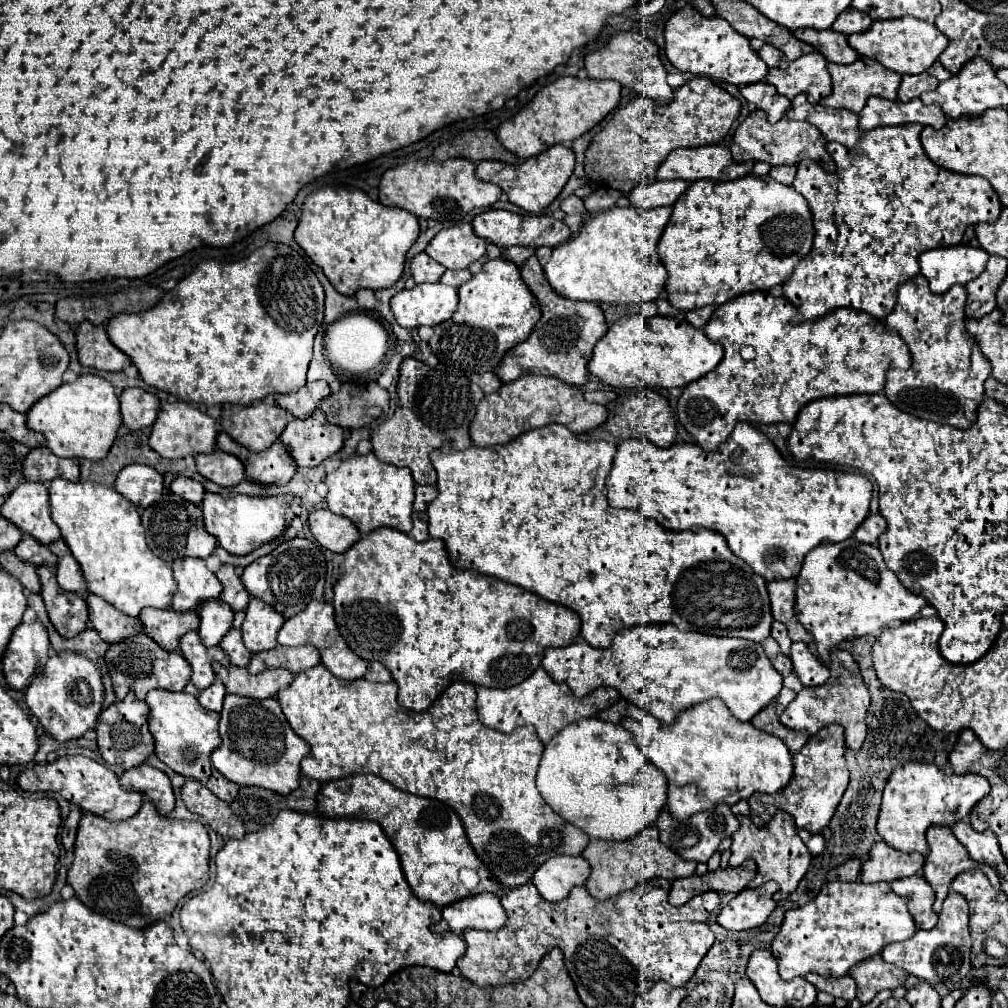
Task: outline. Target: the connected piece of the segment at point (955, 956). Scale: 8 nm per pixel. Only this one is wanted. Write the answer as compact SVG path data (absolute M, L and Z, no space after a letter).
M954 890L948 892L940 920L932 930L918 930L908 942L892 942L882 950L882 958L908 974L914 974L916 978L938 984L944 982L948 986L958 986L968 972L970 966L970 934L968 934L968 904L962 894L956 894Z

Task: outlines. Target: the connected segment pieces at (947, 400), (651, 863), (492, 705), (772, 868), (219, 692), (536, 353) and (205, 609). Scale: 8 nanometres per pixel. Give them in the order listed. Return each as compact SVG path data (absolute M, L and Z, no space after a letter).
M922 274L914 276L912 280L900 286L898 302L888 314L886 326L894 328L900 334L900 338L908 344L912 354L912 366L908 370L888 370L884 394L902 412L918 416L922 420L950 424L954 428L970 428L976 422L976 408L984 400L984 382L990 376L990 362L976 346L972 334L965 330L966 301L966 288L959 284L952 286L952 290L944 294L932 294L932 290L928 288L928 280Z
M656 826L644 828L640 834L636 834L636 838L630 838L626 842L590 840L590 844L584 848L582 856L588 860L588 864L592 868L592 874L586 880L586 888L598 900L606 900L606 898L618 896L620 892L634 890L642 882L652 880L652 878L666 878L666 880L688 878L696 870L696 862L680 858L676 852L672 852L668 846L664 846L658 840Z
M542 666L518 686L512 686L512 688L480 688L478 686L476 690L478 690L476 710L484 726L498 732L512 732L518 726L532 724L544 744L548 744L570 722L596 716L600 710L610 708L620 698L620 694L614 688L596 688L588 696L576 698L566 684L552 682L552 678Z
M776 812L774 818L758 828L752 824L752 820L748 816L738 816L740 820L740 828L738 832L732 836L732 856L730 856L730 866L742 866L742 862L746 860L754 860L758 866L758 874L756 878L748 884L748 888L758 888L768 880L774 880L780 884L780 890L774 894L774 900L780 902L786 896L790 896L790 892L796 890L798 882L802 880L802 876L806 874L812 854L808 852L808 848L804 846L804 842L798 836L798 828L794 824L794 818L786 812Z
M216 678L212 686L208 686L206 690L200 692L198 702L200 702L206 710L220 712L220 710L222 710L222 700L224 700L224 696L226 696L226 688L224 688L224 684Z
M536 256L528 258L528 262L524 262L524 266L520 270L522 270L522 280L526 282L526 286L536 296L536 300L542 308L542 318L534 326L528 340L516 344L514 348L510 348L504 354L504 358L496 366L494 374L502 382L512 382L518 376L522 376L524 372L526 374L540 374L542 372L546 376L554 376L566 384L572 384L572 386L586 384L588 382L588 368L586 366L588 366L588 360L592 358L592 350L594 350L596 342L608 330L608 324L604 320L600 306L592 304L592 302L568 300L568 298L556 294L552 290L552 286L548 284L544 270L542 270Z
M208 600L208 602L200 604L198 616L200 616L198 634L202 638L202 644L204 646L218 646L218 642L232 628L234 612L230 610L228 604L224 604L220 600Z

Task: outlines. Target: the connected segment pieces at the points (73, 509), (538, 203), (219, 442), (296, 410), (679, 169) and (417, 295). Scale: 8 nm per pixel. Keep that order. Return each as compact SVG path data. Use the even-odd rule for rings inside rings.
M56 478L50 484L50 514L62 530L62 540L78 560L86 588L110 602L116 610L138 616L142 608L170 608L176 592L172 568L156 558L146 544L138 508L114 488L92 482L68 482Z
M556 144L556 146L548 148L546 152L534 156L534 158L528 158L516 166L496 162L496 160L478 162L476 164L476 178L500 186L508 194L508 200L512 204L516 204L524 212L534 214L534 212L542 212L560 194L560 190L564 188L564 184L572 176L572 170L574 170L574 152L562 144Z
M220 432L216 438L216 446L222 452L240 458L240 462L246 468L246 478L258 484L284 484L296 474L298 468L292 456L288 454L288 450L284 450L282 442L276 442L264 452L250 452L244 450L244 446L234 442L232 438L228 438L228 434Z
M316 380L316 382L302 386L294 394L276 394L274 400L276 400L276 406L288 410L294 418L304 420L318 408L320 400L324 400L328 396L330 396L328 384L324 380Z
M710 144L700 148L678 148L658 168L658 180L684 178L696 182L702 178L710 180L734 180L748 176L754 162L734 162L726 146Z
M442 282L416 284L410 290L400 290L390 302L394 318L402 328L436 326L448 320L456 312L456 306L458 290Z

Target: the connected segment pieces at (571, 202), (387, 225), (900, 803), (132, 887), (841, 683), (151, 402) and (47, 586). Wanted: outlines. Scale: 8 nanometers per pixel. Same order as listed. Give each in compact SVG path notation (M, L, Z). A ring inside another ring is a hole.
M568 196L566 200L562 200L560 208L566 212L566 214L584 214L584 204L578 196Z
M326 186L304 200L294 240L340 294L354 296L360 288L394 286L404 272L406 252L418 234L420 226L414 214L382 206L358 188Z
M906 762L898 766L882 794L880 816L876 830L886 844L900 852L920 852L928 854L926 848L926 830L934 824L954 826L958 820L964 820L970 810L990 792L990 784L984 776L978 774L944 774L940 768L928 762Z
M144 802L138 814L124 822L110 822L94 814L82 816L76 834L74 862L68 870L68 884L74 888L76 898L90 910L104 914L114 922L122 922L130 928L146 928L170 916L180 898L202 888L208 882L208 870L210 838L206 828L200 822L160 816L152 802Z
M834 650L830 662L830 678L820 688L802 688L796 698L782 712L780 722L792 730L806 730L816 734L828 724L840 724L846 730L846 746L850 750L860 750L866 738L866 712L870 706L870 694L864 686L860 670L846 650Z
M126 388L120 394L120 408L122 408L124 426L128 430L142 430L154 424L160 402L154 394L142 388Z
M36 568L42 582L42 600L48 610L48 618L62 638L74 638L88 628L88 604L84 596L66 592L58 586L56 576L46 568Z

